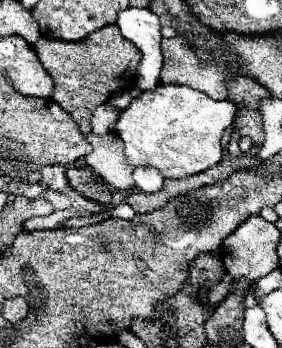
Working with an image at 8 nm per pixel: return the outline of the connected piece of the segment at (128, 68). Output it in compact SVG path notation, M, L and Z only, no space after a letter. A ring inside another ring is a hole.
M108 25L100 31L94 31L82 41L52 41L40 37L36 43L36 53L44 69L54 79L52 99L78 123L84 135L90 133L90 119L98 105L106 103L116 91L128 91L136 83L136 67L140 63L140 51L134 43L120 35L118 25Z

